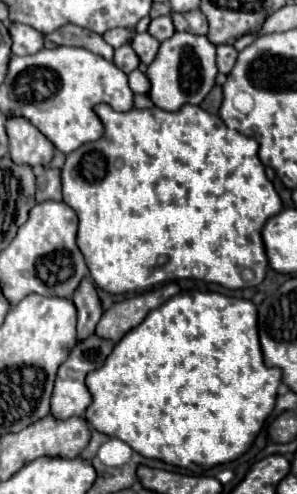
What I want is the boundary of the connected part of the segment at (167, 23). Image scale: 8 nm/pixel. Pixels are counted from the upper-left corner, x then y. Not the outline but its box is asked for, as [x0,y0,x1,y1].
[148,16,174,42]

